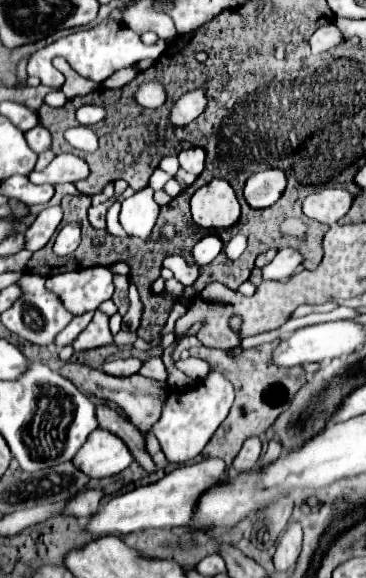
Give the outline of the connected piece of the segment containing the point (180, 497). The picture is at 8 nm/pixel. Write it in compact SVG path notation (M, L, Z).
M207 458L197 464L179 466L177 470L169 472L159 482L139 486L131 492L111 498L89 520L87 530L91 530L95 536L105 536L105 534L129 534L129 532L137 532L143 528L185 526L193 520L193 514L195 514L193 510L197 510L197 500L201 492L213 488L215 484L225 484L225 480L227 480L227 468L225 468L225 462L219 458Z

